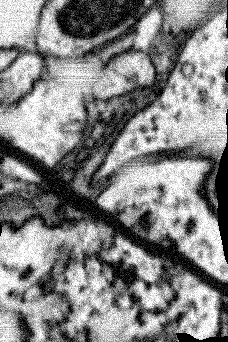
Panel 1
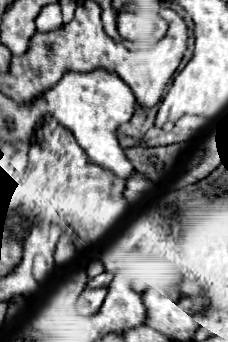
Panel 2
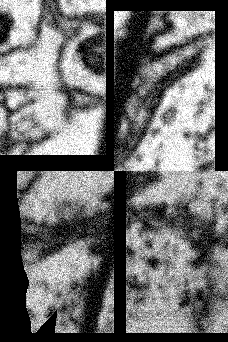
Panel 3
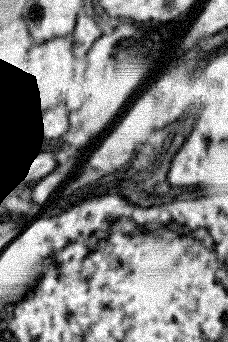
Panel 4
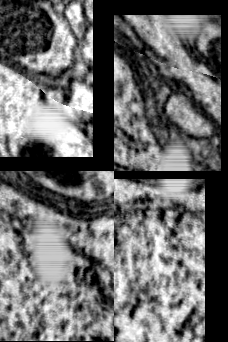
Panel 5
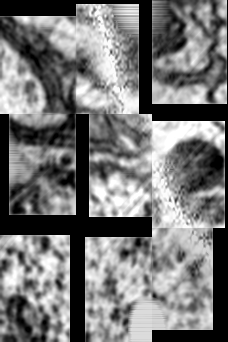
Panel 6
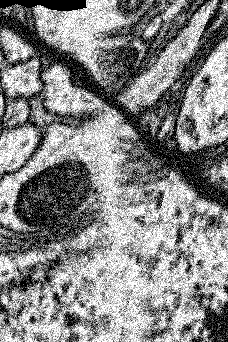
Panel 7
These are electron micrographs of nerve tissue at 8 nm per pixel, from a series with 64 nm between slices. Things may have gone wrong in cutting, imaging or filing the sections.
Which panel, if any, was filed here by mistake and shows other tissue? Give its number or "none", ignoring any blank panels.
2

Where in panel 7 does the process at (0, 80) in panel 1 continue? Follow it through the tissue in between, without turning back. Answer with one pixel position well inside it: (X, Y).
(18, 143)

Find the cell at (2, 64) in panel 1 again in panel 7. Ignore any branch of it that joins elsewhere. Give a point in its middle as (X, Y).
(18, 112)

